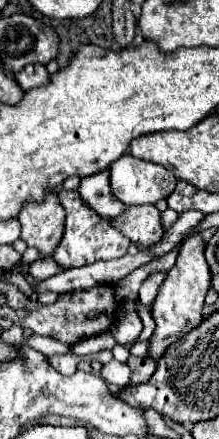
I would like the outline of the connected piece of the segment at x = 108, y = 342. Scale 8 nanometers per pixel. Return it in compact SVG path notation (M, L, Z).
M107 331L98 334L95 337L90 337L89 339L82 341L80 344L74 345L71 353L77 356L84 356L104 349L112 349L115 345L115 339L112 334Z

